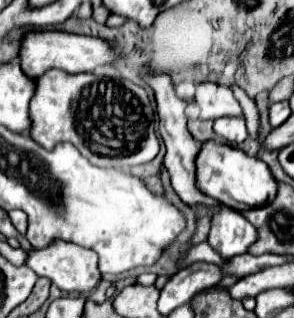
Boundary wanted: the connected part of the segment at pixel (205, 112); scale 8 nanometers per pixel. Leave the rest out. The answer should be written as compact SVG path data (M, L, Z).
M202 81L196 83L194 105L200 109L200 119L220 119L228 115L240 115L240 105L236 103L232 91L224 85Z

